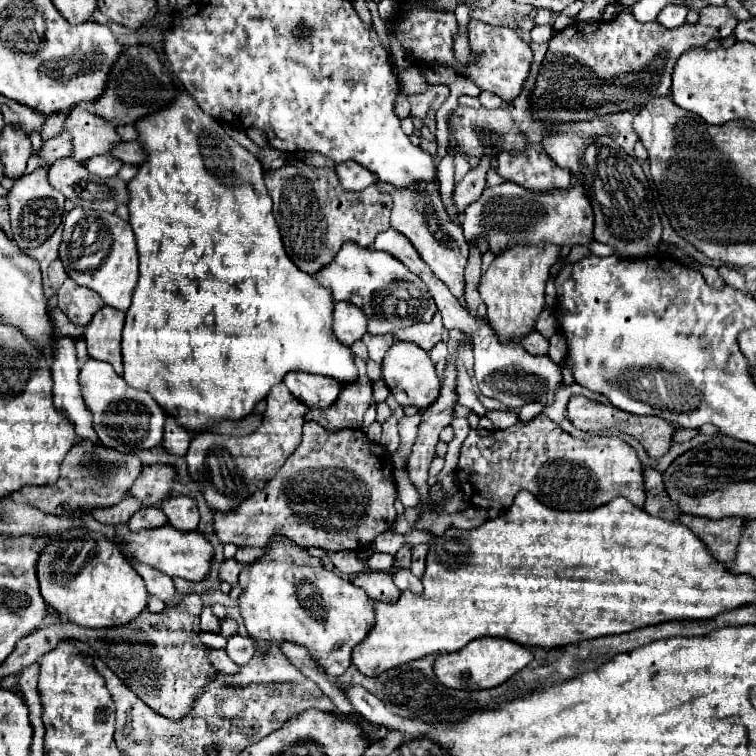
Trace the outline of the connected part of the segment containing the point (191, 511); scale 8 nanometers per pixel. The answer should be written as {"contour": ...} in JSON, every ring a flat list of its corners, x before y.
{"contour":[[170,496,160,506,168,516,168,524,176,530,196,530,198,528,198,508,188,496]]}

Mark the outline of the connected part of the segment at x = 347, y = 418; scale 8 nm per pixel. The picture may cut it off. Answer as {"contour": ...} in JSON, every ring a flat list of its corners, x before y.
{"contour":[[354,356,354,364,358,368,358,378,342,384,342,392,330,408,308,410,306,420,314,420,330,430,362,426,362,416,372,404,372,380,368,378,366,362,360,356]]}

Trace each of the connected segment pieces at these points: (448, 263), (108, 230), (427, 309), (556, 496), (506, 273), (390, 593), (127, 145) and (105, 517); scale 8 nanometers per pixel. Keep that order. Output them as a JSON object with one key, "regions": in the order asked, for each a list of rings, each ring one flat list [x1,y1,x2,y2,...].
{"regions":[[[378,182,376,184,382,194,388,194,392,198,392,216,390,216,390,226,404,234,422,260,430,266,430,270,450,288,450,292,460,300,464,294,464,266,468,260,468,248,470,244,462,236,462,228,458,224,452,224,444,204,440,200,438,192,438,182,416,182,406,188,398,188,394,184]],[[74,208,64,218,64,238,60,244,60,260,72,280,96,290,106,306,126,312,138,282,138,252,134,232,126,220,110,212,86,212]],[[346,242,338,250,332,262,322,266,314,274,316,282,332,292,334,302,346,300,364,308,364,314,372,318,374,332,392,332,394,328,404,328,414,322,430,322,436,314,434,298,430,296,426,284,418,280,398,258,388,252,362,248,360,244]],[[544,414,532,418,530,422,518,420,512,428,492,430,488,436,480,436,478,430,470,430,462,450,456,470,456,478,466,500,476,508,508,508,520,490,532,492,544,506,554,510,590,510,610,502,616,496,624,496,634,506,644,504,644,480,642,464,636,450,616,436,592,436,588,440,574,438,566,434,556,422]],[[540,244,538,248,510,248,510,252,496,256,490,268,482,274,478,292,488,306,488,324,502,344,522,340,534,332,534,324,544,310,546,280,558,254,560,248,554,248,552,244]],[[366,570,366,572,360,572,358,576,354,576,352,582,356,586,360,586,372,600,394,602,400,596,400,590,394,586,394,582,390,580,388,572]],[[136,140,134,142,118,142,118,144,112,144,110,154,114,158,118,158,120,162,124,162,124,164,140,164,146,158,142,146]],[[126,496,120,504,116,504,112,508,96,510,94,518,102,524,126,524,130,520,130,516,140,508,144,508,142,502,138,502,134,496]]]}

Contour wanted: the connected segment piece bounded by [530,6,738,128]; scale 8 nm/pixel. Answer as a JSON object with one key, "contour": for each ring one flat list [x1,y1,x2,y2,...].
{"contour":[[624,6,610,22,576,22,550,40,530,94,530,114,548,128,602,118,642,106,656,96,668,96,676,60,692,46,706,46,712,38,726,38,738,20,726,6,704,6,698,22,664,28,660,22,638,22,632,6]]}

